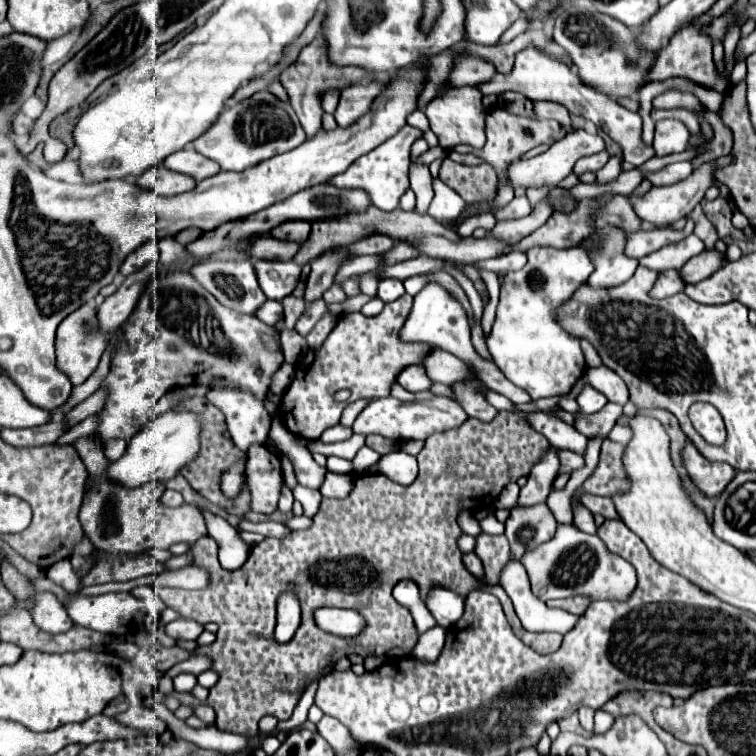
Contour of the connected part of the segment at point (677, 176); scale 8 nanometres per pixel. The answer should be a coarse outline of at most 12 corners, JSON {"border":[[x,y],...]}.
{"border":[[676,162],[646,173],[654,186],[668,186],[692,174],[690,162]]}

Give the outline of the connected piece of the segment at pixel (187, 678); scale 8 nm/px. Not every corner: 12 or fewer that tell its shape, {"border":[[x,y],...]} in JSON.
{"border":[[178,674],[174,678],[176,692],[192,692],[194,674]]}

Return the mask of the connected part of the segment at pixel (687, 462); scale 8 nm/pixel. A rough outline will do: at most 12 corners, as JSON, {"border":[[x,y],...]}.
{"border":[[692,442],[682,456],[694,484],[708,496],[734,478],[730,464],[708,462]]}

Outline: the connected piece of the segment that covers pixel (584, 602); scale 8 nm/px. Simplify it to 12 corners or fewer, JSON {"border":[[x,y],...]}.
{"border":[[588,596],[550,600],[550,608],[582,614],[590,604]]}

